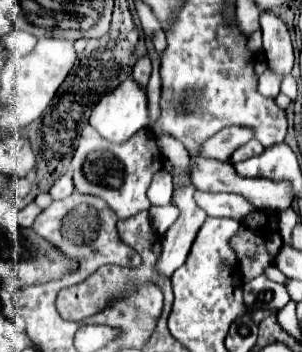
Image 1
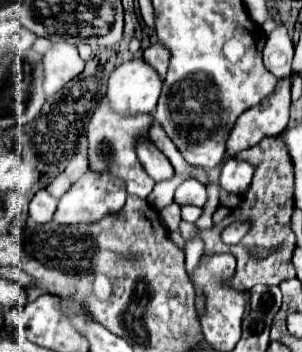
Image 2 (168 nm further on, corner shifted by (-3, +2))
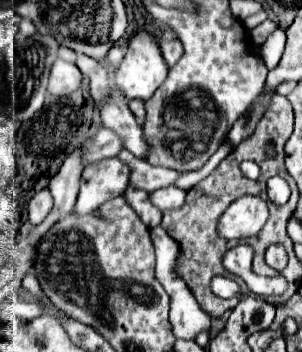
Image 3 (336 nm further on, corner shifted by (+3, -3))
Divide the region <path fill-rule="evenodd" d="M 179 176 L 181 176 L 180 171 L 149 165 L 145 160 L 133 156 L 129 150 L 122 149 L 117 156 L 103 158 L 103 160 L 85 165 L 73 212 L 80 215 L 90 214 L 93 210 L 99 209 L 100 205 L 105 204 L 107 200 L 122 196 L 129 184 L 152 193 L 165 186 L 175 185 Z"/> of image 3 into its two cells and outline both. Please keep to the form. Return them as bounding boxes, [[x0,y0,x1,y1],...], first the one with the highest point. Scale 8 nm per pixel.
[[117,149,181,193],[73,156,130,214]]

